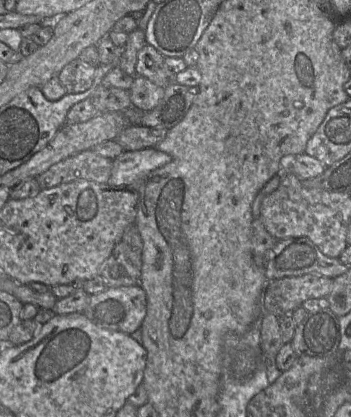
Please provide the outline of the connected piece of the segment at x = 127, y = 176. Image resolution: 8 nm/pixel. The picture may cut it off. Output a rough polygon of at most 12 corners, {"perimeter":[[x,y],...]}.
{"perimeter":[[155,147],[124,151],[108,184],[129,186],[171,161]]}

